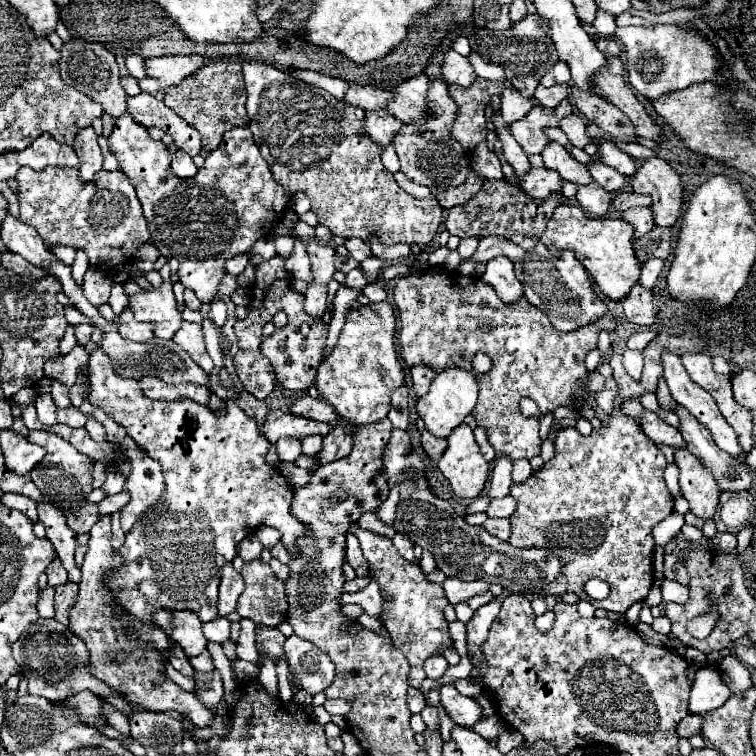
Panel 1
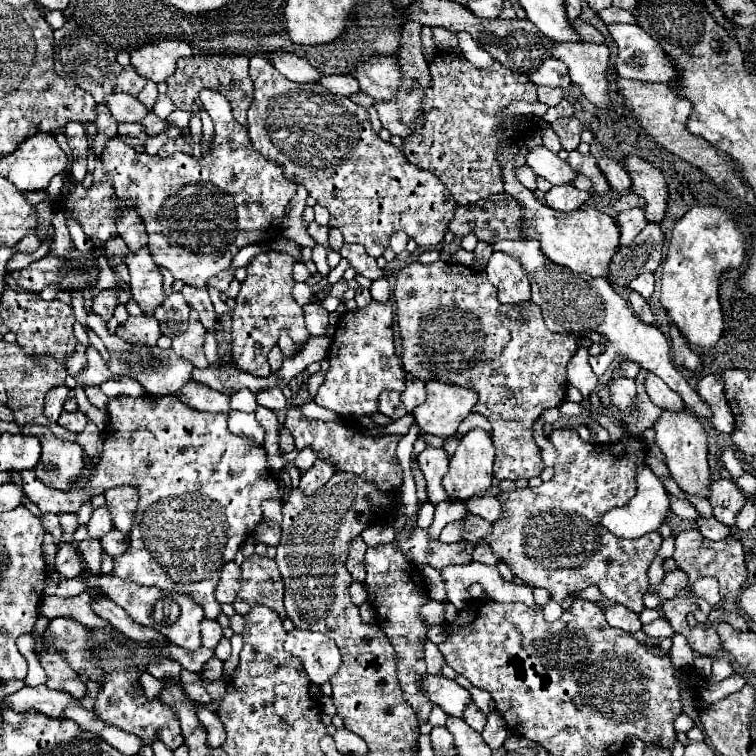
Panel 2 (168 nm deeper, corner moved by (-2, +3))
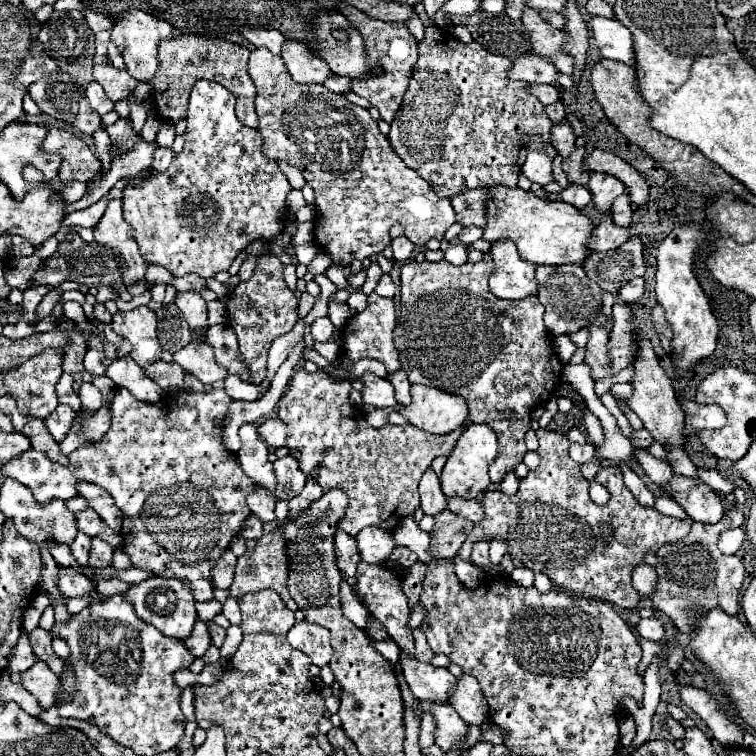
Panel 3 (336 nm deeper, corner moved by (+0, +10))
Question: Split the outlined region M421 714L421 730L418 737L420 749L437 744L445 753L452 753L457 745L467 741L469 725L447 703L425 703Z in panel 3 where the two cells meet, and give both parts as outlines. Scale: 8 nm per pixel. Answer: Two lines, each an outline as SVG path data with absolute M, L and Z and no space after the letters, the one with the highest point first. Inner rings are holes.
M425 703L425 711L430 711L436 719L435 744L445 753L452 753L457 745L467 741L469 725L460 718L455 709L447 703Z
M423 711L421 714L421 730L418 737L420 749L424 750L435 743L437 731L436 719L430 711Z

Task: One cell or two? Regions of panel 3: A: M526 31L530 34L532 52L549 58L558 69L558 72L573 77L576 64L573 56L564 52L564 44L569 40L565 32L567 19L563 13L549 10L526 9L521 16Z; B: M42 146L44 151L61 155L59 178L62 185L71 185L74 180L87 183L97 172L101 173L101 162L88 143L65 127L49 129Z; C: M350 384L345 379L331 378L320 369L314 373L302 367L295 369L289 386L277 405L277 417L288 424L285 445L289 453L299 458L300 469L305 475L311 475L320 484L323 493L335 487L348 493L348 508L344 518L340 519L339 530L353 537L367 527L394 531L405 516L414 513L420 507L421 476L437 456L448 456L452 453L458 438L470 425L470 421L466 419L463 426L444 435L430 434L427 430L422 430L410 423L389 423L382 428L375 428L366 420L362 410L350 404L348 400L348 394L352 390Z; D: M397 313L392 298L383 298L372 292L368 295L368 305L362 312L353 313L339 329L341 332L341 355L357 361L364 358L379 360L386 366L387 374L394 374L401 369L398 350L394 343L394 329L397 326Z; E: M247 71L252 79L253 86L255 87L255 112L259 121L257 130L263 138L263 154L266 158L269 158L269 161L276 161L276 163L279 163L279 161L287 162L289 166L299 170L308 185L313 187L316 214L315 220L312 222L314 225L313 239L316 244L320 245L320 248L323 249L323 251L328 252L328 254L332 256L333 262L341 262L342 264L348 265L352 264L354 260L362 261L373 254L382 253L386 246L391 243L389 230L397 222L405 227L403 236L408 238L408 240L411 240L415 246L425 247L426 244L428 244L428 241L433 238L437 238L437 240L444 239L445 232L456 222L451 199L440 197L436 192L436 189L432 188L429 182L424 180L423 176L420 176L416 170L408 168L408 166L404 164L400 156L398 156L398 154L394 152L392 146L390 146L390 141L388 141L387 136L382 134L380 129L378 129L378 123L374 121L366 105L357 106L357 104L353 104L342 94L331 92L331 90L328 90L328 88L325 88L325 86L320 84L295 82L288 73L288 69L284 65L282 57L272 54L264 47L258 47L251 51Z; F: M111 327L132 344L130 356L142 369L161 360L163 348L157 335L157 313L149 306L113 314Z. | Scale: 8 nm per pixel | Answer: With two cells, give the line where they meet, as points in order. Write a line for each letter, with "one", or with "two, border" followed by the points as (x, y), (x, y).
A: two, border (539, 11), (538, 13), (543, 19), (551, 25), (563, 29)
B: one
C: one
D: one
E: one
F: one

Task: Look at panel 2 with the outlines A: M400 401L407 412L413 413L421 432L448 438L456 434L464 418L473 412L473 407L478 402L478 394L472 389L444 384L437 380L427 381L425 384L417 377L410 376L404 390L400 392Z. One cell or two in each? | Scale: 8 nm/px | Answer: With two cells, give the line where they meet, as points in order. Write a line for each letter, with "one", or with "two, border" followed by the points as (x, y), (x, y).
A: two, border (425, 384), (424, 400), (410, 411)

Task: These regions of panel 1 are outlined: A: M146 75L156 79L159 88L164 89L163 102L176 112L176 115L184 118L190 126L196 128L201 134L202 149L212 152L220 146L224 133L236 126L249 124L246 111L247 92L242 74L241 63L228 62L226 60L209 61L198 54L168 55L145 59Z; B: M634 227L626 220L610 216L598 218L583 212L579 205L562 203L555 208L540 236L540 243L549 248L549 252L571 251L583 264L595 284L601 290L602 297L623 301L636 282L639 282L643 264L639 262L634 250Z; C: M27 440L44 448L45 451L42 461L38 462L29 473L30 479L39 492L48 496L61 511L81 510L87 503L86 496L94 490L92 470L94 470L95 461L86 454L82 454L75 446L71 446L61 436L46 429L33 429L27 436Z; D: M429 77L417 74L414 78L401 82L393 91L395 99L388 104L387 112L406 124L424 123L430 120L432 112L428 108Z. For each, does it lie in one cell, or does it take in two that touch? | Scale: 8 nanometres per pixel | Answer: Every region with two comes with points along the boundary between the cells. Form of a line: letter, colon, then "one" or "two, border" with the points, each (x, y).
A: two, border (208, 60), (194, 73), (179, 83), (168, 85), (165, 89)
B: one
C: one
D: one

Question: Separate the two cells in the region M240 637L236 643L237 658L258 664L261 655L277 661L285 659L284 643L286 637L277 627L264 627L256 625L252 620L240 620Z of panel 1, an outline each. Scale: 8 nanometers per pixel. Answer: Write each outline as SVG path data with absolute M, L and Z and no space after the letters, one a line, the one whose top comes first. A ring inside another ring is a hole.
M248 618L240 620L240 637L236 643L237 658L258 664L261 653L257 651L256 628L257 625Z
M257 625L257 651L259 651L261 655L265 655L274 661L285 659L283 650L285 640L286 637L282 635L282 632L280 632L277 627L264 627Z

